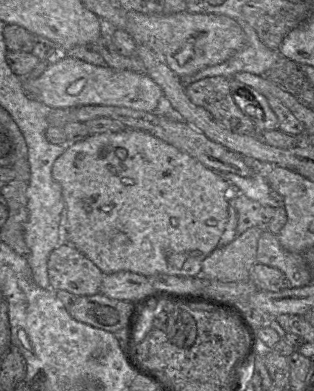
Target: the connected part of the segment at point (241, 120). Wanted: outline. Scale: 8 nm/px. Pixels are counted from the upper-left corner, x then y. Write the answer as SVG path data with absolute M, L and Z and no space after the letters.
M209 77L185 86L190 101L208 111L230 132L254 136L259 130L241 111L231 94L231 79Z

